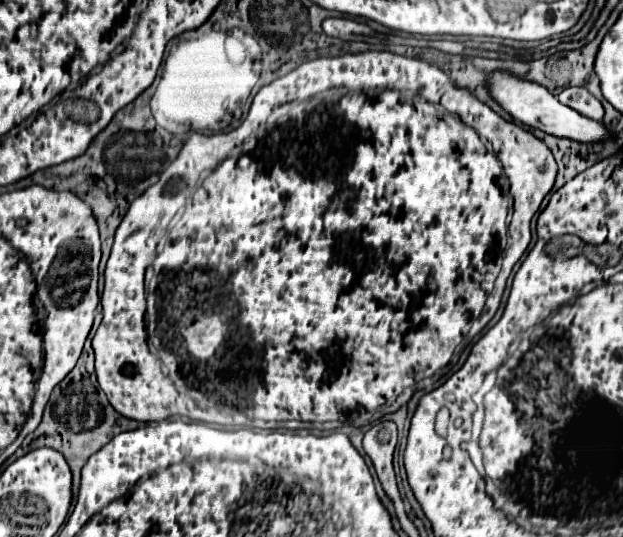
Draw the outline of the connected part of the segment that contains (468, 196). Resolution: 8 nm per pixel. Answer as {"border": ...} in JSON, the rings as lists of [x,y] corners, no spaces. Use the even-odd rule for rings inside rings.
{"border":[[[366,51],[356,55],[346,53],[340,57],[320,57],[314,61],[306,61],[288,75],[272,81],[270,85],[264,85],[256,93],[248,117],[238,129],[210,137],[194,133],[184,143],[176,161],[166,167],[160,181],[154,183],[150,189],[146,189],[130,205],[126,217],[116,229],[116,239],[104,273],[106,279],[102,291],[104,317],[92,339],[92,347],[96,353],[98,383],[114,409],[120,415],[136,421],[160,421],[170,415],[186,415],[194,421],[204,421],[204,423],[218,423],[226,427],[248,425],[258,429],[300,429],[300,427],[334,429],[334,425],[344,425],[344,423],[364,425],[368,421],[376,421],[382,415],[394,411],[392,401],[406,387],[412,387],[416,381],[430,375],[433,376],[427,381],[436,382],[440,379],[440,374],[436,373],[438,369],[441,369],[441,377],[449,372],[458,361],[465,345],[468,346],[494,317],[500,306],[508,275],[531,241],[530,221],[534,213],[540,209],[542,199],[550,193],[554,179],[556,179],[556,161],[552,157],[552,151],[544,145],[544,141],[540,141],[520,125],[504,121],[490,107],[472,97],[468,89],[456,87],[452,79],[434,65],[386,51]],[[502,133],[506,133],[506,161],[502,161],[502,157],[494,153],[494,149],[502,153]],[[180,207],[184,207],[184,215],[174,227],[168,229],[170,219],[178,213]],[[510,207],[512,207],[512,221],[506,227],[506,217]],[[164,233],[166,233],[164,249],[156,253],[158,239]],[[151,264],[158,275],[158,285],[154,291],[156,301],[148,309],[144,271]]]}

